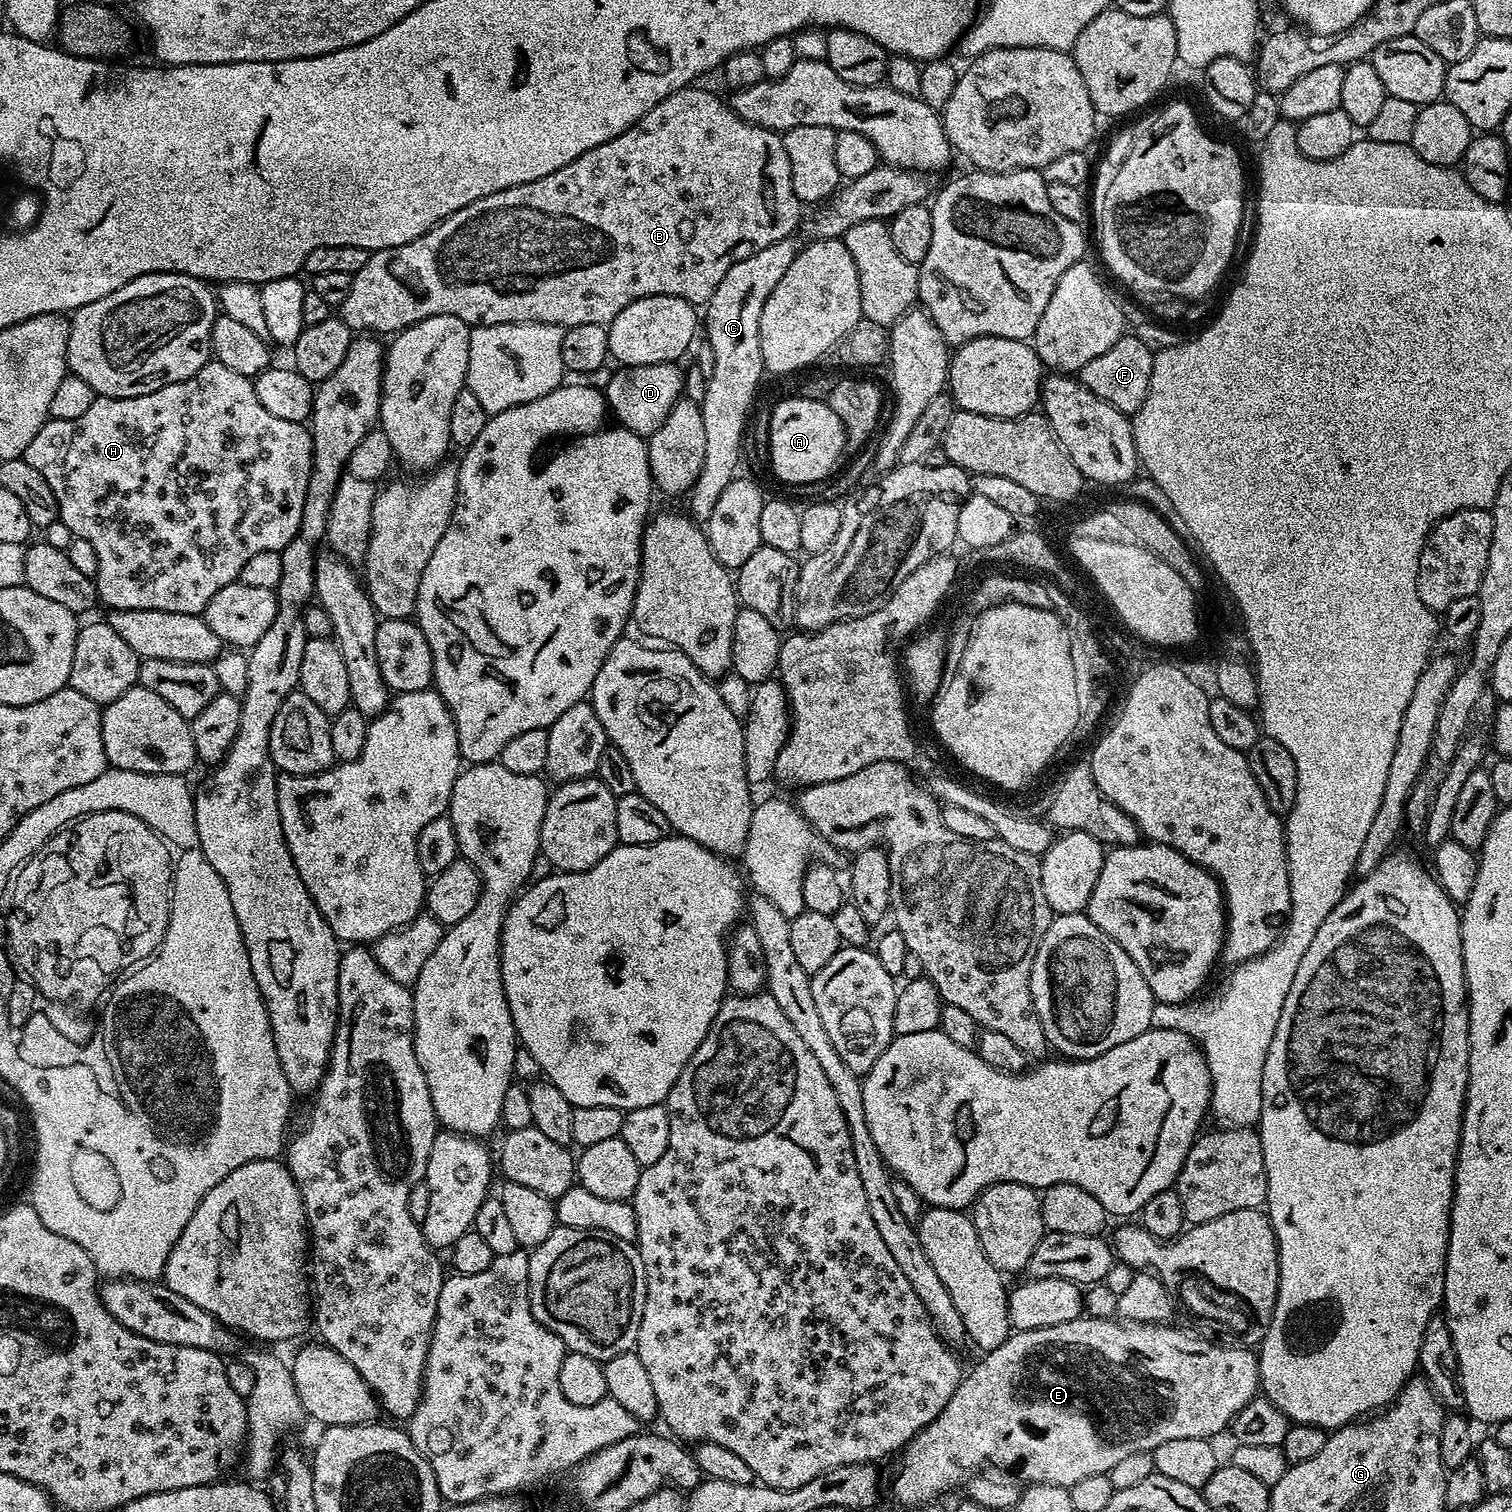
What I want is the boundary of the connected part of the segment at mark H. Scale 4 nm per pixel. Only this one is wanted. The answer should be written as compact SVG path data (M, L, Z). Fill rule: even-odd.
M212 358L209 359L206 366L202 366L202 370L198 370L198 374L194 374L182 382L174 382L170 386L162 386L162 390L157 392L142 394L138 398L110 398L109 396L102 396L95 400L90 406L90 410L86 410L86 414L82 414L78 418L70 418L69 420L53 420L50 418L44 423L42 430L38 430L38 434L34 434L30 446L26 446L22 459L30 462L30 466L34 466L34 470L38 470L38 474L42 474L42 478L46 478L50 490L54 490L54 498L58 498L59 519L61 522L66 526L70 526L72 535L77 541L85 540L92 547L92 552L96 555L96 572L94 571L96 594L99 603L101 605L105 604L105 609L118 612L122 610L166 610L174 614L199 616L203 613L204 607L210 602L210 598L214 598L214 594L218 594L218 590L222 590L222 586L235 584L239 581L242 566L246 566L246 562L250 562L250 558L254 558L254 554L262 554L263 552L281 553L284 547L298 534L300 523L302 522L302 506L306 500L306 490L310 482L310 474L312 473L312 433L304 424L286 422L286 418L278 418L276 415L270 414L270 410L266 410L266 406L262 406L262 402L258 402L255 383L249 377L238 374L235 370L230 370L228 366L224 366L222 362Z

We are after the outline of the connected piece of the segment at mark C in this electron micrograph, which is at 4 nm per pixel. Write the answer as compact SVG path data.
M796 238L779 240L766 246L766 250L758 250L758 254L750 254L750 258L742 258L742 262L734 262L703 309L702 332L708 335L705 336L706 343L710 350L714 350L714 374L706 378L705 384L708 385L704 388L704 397L698 400L706 433L706 454L702 470L687 497L687 511L697 522L707 522L710 514L714 514L714 505L722 490L737 479L736 467L744 452L744 427L748 424L748 411L756 400L760 379L766 376L760 341L762 306L766 306L766 298L774 294L774 286L782 282L782 274L786 274L801 247L801 241L796 241Z

